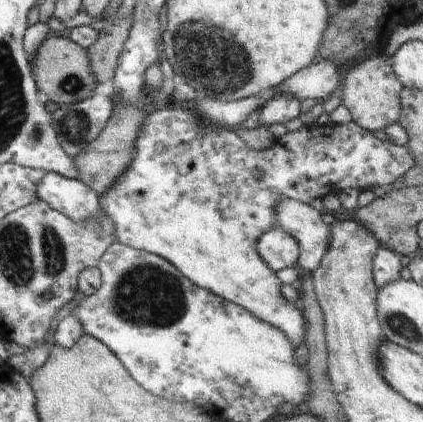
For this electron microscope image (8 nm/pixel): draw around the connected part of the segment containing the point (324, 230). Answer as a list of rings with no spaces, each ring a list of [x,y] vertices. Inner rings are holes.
[[[281,197],[274,206],[274,219],[277,227],[290,234],[298,243],[299,256],[296,265],[303,273],[312,273],[324,257],[328,249],[331,226],[324,223],[322,212],[316,210],[311,204],[289,197]]]

